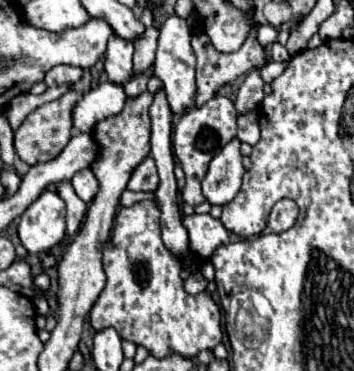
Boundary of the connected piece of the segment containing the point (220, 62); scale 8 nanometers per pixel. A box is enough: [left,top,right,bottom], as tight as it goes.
[191,17,267,105]

